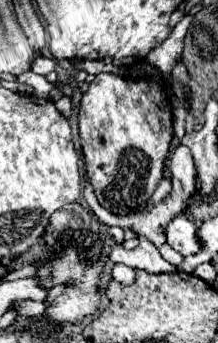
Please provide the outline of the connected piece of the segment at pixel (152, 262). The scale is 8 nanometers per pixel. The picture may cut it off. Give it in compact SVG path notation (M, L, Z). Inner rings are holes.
M142 239L140 245L132 251L124 251L122 247L112 245L108 249L106 257L114 263L124 263L128 267L144 269L144 271L150 271L150 273L172 273L172 271L176 271L176 267L172 267L168 261L164 261L160 257L158 249L146 239Z

